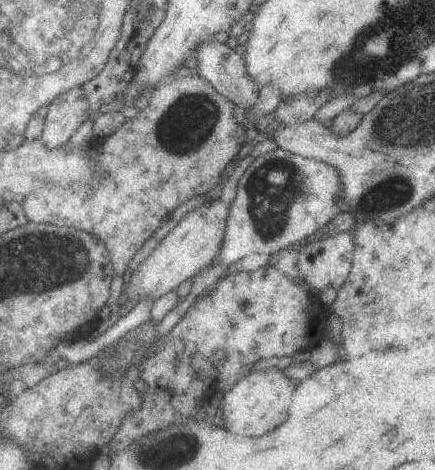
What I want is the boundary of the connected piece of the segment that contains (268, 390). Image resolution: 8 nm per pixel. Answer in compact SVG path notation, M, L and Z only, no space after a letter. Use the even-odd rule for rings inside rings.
M281 369L256 370L259 373L248 375L227 393L227 411L225 411L225 427L243 437L259 437L273 429L289 417L291 397L297 389L297 381L283 375Z

